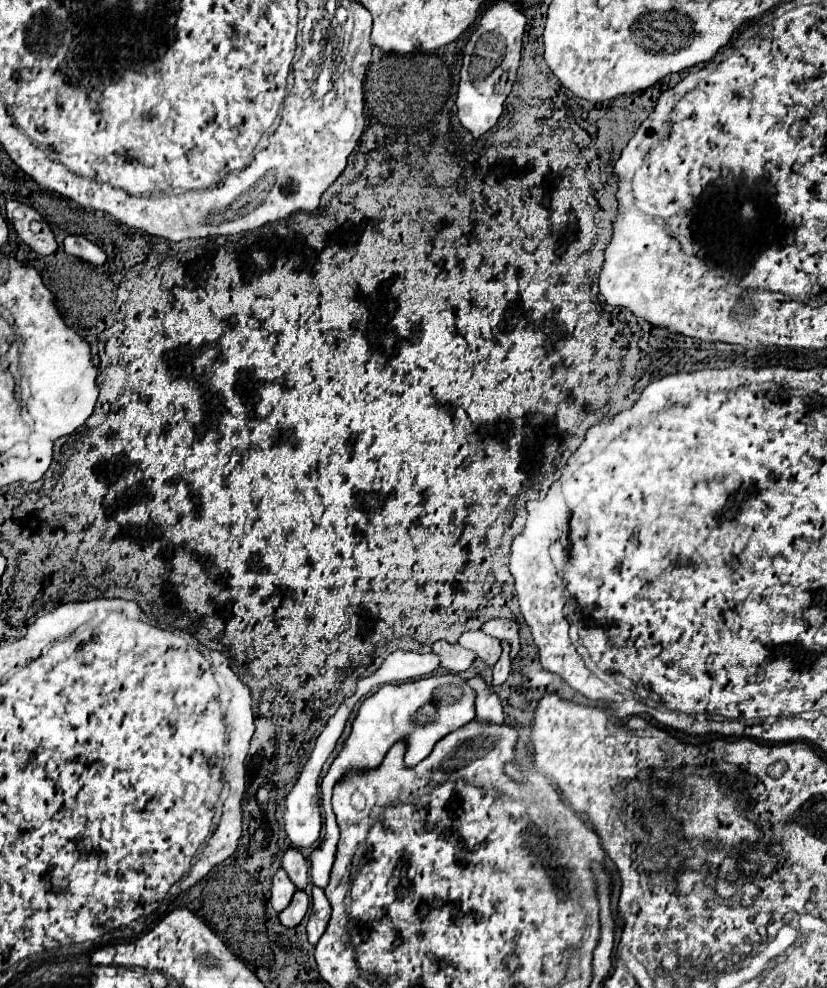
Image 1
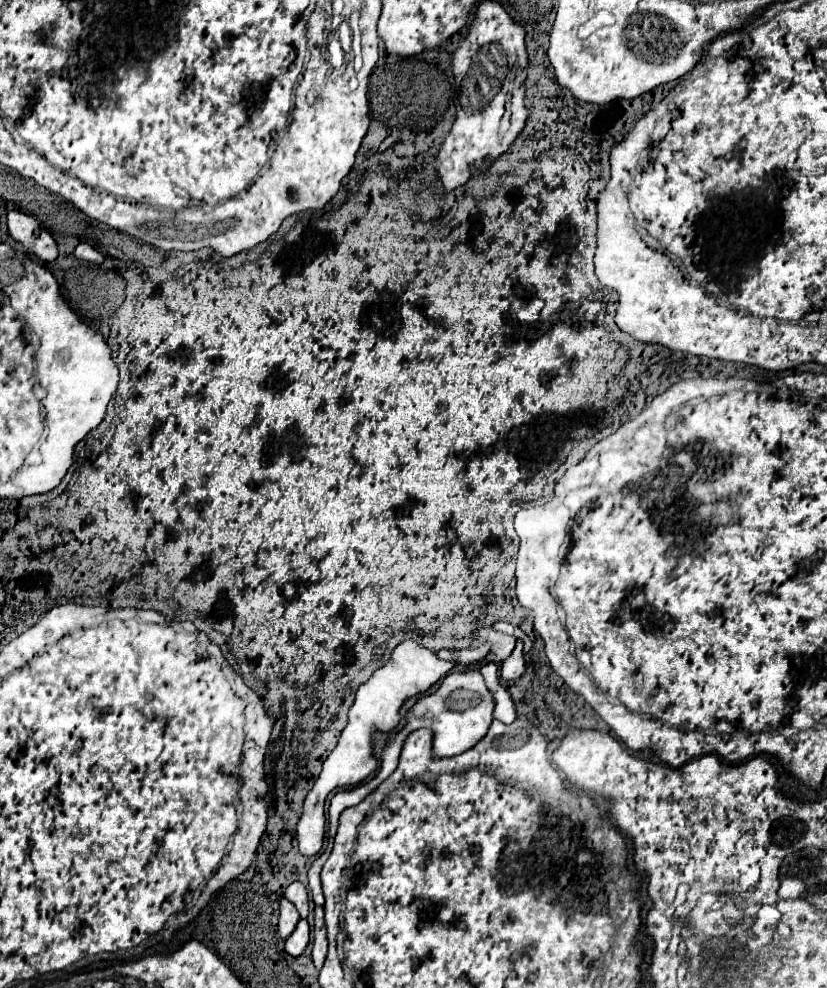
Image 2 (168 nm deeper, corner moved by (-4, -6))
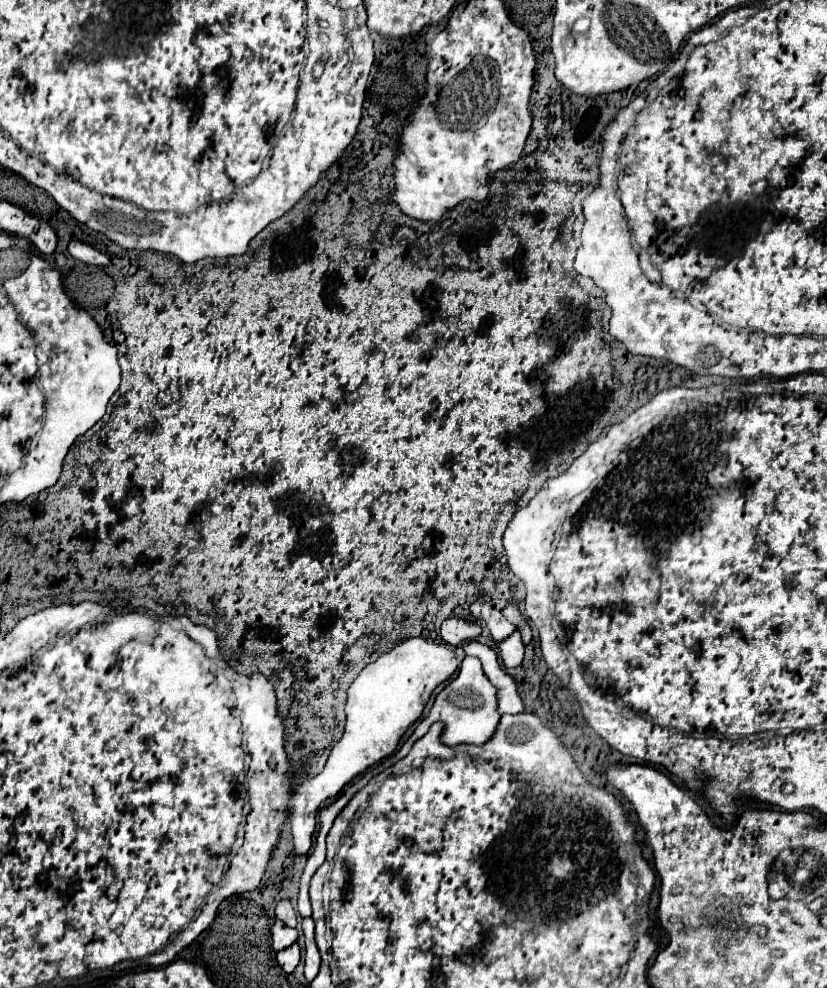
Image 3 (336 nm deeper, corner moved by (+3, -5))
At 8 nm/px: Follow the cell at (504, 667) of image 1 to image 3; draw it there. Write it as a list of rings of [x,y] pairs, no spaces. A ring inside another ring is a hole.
[[[513,631],[505,641],[499,641],[497,645],[499,645],[499,653],[501,653],[501,659],[503,659],[505,667],[513,669],[513,667],[521,665],[525,645],[523,645],[521,635],[517,631]]]

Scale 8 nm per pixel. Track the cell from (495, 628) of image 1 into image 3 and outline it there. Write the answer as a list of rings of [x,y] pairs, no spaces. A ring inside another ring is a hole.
[[[511,599],[511,601],[507,603],[507,607],[503,609],[503,615],[507,617],[507,621],[511,621],[511,623],[517,627],[517,631],[523,635],[523,643],[527,645],[527,643],[531,641],[531,627],[529,627],[527,619],[523,617],[523,613],[519,611],[519,605],[517,605],[515,599]]]

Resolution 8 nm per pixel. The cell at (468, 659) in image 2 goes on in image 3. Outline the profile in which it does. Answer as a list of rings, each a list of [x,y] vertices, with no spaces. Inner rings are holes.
[[[447,617],[441,625],[441,639],[453,647],[459,647],[471,639],[477,639],[479,633],[481,633],[481,627],[463,617]]]

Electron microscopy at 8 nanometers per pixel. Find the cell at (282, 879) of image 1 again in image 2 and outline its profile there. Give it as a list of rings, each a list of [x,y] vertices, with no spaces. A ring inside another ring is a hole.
[[[282,898],[282,900],[280,900],[278,934],[280,934],[282,938],[288,938],[288,936],[294,932],[294,928],[296,928],[296,924],[298,924],[298,920],[300,920],[298,910],[296,910],[296,908],[286,900],[286,898]]]

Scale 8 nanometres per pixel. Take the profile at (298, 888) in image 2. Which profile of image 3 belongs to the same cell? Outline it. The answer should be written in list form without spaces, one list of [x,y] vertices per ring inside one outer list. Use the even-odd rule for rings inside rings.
[[[281,901],[275,909],[275,919],[283,921],[287,927],[297,927],[297,911],[291,907],[289,901]]]

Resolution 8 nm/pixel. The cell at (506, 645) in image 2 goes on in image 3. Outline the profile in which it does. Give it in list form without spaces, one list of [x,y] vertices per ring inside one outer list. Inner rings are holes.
[[[473,603],[471,605],[471,613],[475,619],[481,619],[487,623],[487,629],[491,631],[491,637],[493,641],[501,641],[505,639],[509,633],[515,631],[515,627],[503,617],[501,611],[493,609],[491,605],[485,605],[485,603]]]

